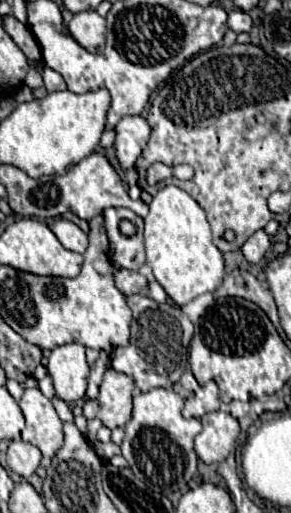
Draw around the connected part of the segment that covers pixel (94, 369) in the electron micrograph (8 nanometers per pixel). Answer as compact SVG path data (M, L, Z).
M101 351L99 358L95 362L95 364L90 368L90 373L88 377L88 385L85 393L85 397L89 399L97 399L99 395L99 387L102 382L104 373L106 369L110 366L111 360L110 356L104 354Z

